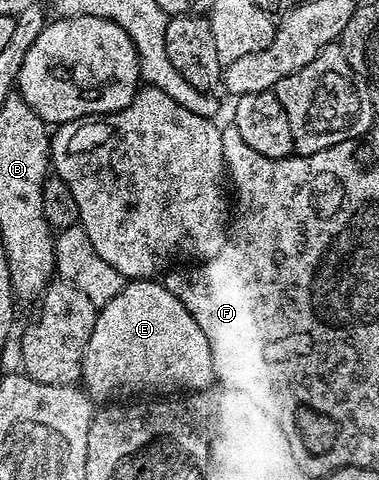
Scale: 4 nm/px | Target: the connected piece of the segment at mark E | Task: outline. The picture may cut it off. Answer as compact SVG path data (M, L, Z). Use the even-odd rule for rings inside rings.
M156 280L129 281L120 294L99 307L78 369L79 381L93 400L116 400L119 394L156 396L161 392L191 392L207 385L213 376L210 348L206 336L202 336L202 328L194 324L194 316Z

